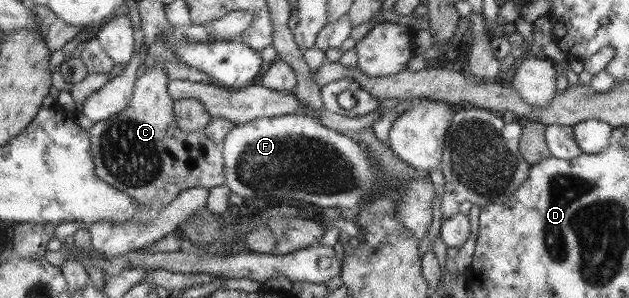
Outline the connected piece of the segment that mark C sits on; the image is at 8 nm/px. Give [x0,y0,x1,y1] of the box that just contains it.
[89,63,225,211]

